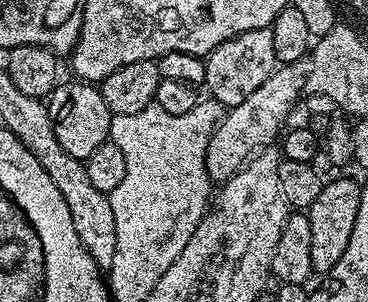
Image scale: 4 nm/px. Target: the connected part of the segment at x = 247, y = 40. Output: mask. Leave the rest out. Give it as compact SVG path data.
M272 27L247 30L235 38L224 40L214 52L209 53L205 60L204 87L209 88L208 95L218 100L226 109L234 108L239 106L239 102L243 102L243 98L251 98L251 94L255 94L255 90L259 90L259 86L263 86L263 82L267 82L267 78L271 78L271 74L277 71L278 67Z

